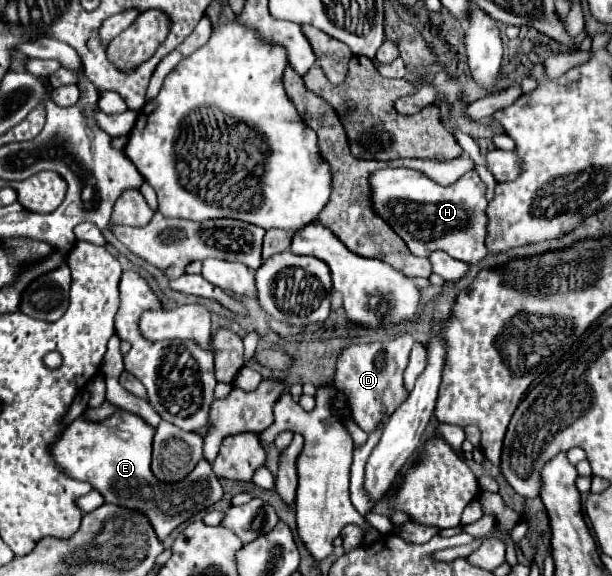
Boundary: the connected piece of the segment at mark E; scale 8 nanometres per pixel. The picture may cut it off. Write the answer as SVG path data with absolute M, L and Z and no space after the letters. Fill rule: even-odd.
M117 409L107 421L101 423L77 417L65 429L57 445L53 445L53 459L57 459L57 465L61 465L71 477L89 481L105 497L105 503L143 511L149 517L157 537L163 541L189 517L217 503L223 497L223 489L207 459L201 459L181 483L161 483L149 467L153 435L155 429L149 423L125 409Z

